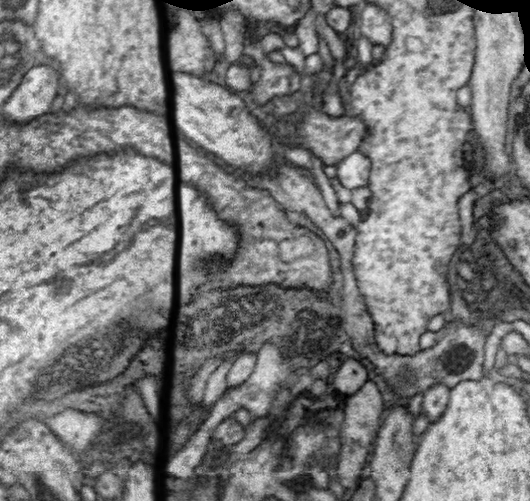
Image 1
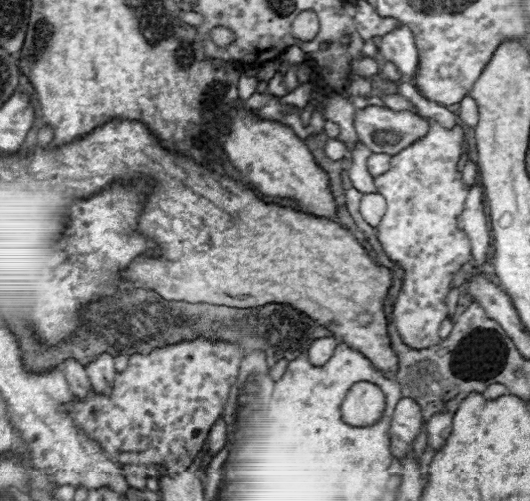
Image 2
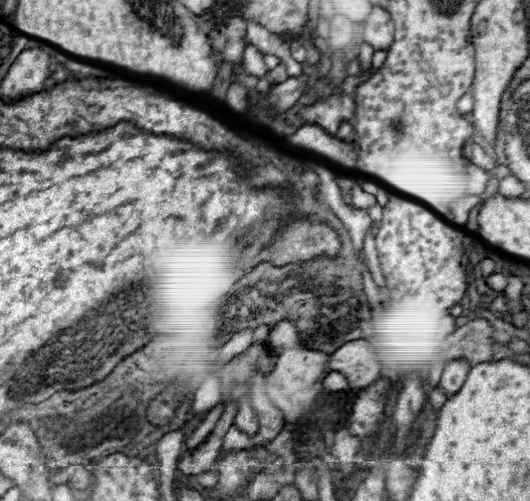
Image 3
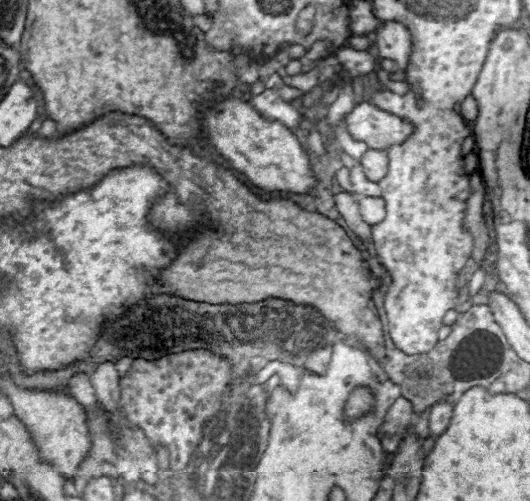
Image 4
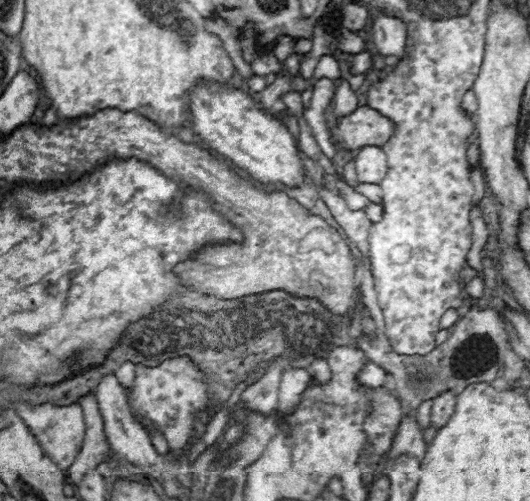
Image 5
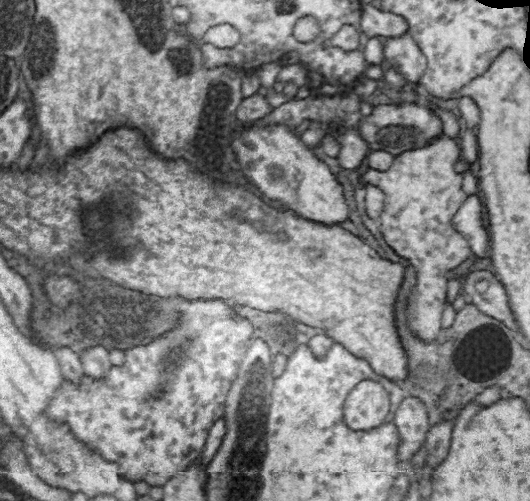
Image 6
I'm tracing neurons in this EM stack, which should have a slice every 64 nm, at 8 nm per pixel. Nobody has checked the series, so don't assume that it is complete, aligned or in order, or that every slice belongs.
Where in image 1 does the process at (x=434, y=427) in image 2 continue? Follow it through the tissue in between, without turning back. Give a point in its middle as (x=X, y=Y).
(x=436, y=398)

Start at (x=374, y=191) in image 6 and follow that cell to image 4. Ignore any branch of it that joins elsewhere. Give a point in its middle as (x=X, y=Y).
(x=374, y=209)

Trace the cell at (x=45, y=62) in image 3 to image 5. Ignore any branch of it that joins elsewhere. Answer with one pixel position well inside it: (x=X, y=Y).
(x=16, y=106)

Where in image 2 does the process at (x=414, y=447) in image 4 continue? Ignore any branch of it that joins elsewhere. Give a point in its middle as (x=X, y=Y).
(x=412, y=486)

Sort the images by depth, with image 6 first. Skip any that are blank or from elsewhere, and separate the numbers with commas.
6, 2, 4, 5, 1, 3

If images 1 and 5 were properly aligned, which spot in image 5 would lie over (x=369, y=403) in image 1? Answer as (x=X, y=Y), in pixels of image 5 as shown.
(x=380, y=403)

